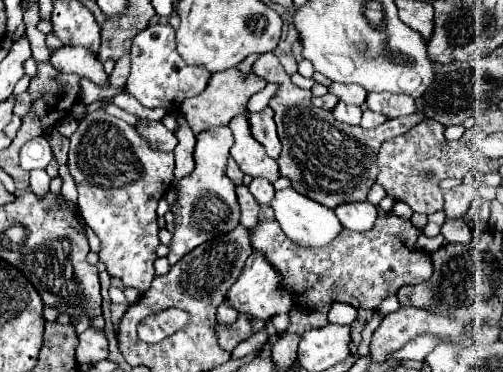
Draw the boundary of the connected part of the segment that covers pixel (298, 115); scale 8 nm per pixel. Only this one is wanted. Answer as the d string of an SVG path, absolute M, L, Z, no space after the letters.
M274 53L260 55L254 61L252 71L266 83L278 85L278 91L274 93L268 105L274 109L274 121L278 127L278 137L282 141L282 153L278 157L280 175L288 177L298 193L330 209L336 207L338 203L366 201L368 189L370 185L376 183L378 175L376 167L378 147L386 139L402 135L416 123L424 121L424 115L416 111L406 117L390 119L376 129L362 129L358 125L338 123L336 119L332 119L330 111L318 111L318 107L310 103L312 93L296 87L290 81L290 75L286 75L284 67L280 65Z

